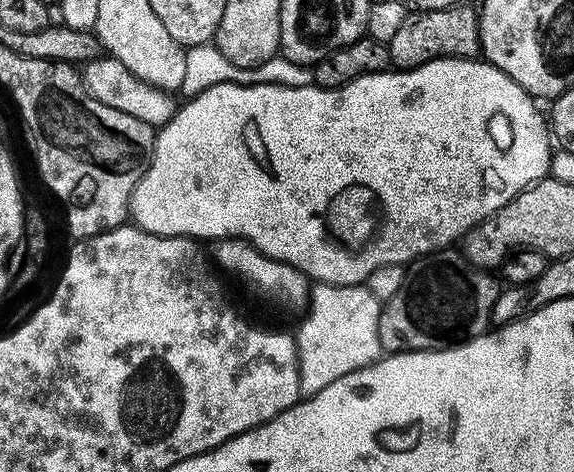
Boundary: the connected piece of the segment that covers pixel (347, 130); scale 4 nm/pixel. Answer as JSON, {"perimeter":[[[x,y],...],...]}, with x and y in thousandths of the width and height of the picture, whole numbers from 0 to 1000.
{"perimeter":[[[829,123],[822,125],[753,125],[749,133],[740,133],[735,142],[714,142],[711,146],[679,146],[676,150],[662,150],[652,159],[634,159],[618,172],[611,172],[601,184],[556,184],[540,180],[537,184],[502,184],[500,180],[486,180],[484,176],[390,176],[389,180],[368,180],[368,189],[354,189],[354,197],[338,201],[321,212],[322,220],[307,229],[305,242],[287,258],[287,267],[272,280],[267,299],[267,333],[260,341],[260,356],[249,367],[249,375],[235,392],[235,400],[228,409],[228,426],[225,428],[225,453],[230,470],[237,479],[247,481],[253,489],[261,489],[272,498],[328,498],[345,511],[376,511],[380,506],[427,506],[444,528],[451,528],[460,540],[467,540],[472,549],[484,549],[495,557],[503,557],[510,566],[517,566],[526,578],[537,583],[540,593],[554,600],[582,600],[596,608],[598,604],[611,604],[613,600],[629,604],[643,589],[643,581],[653,570],[660,570],[660,561],[681,561],[683,557],[697,557],[711,561],[723,549],[732,549],[735,540],[751,540],[756,532],[767,532],[780,525],[789,515],[801,508],[822,481],[833,481],[848,460],[855,460],[869,443],[876,443],[876,434],[883,434],[883,417],[876,413],[873,388],[876,388],[876,367],[880,367],[880,350],[883,350],[883,316],[925,316],[936,311],[939,303],[960,303],[960,278],[953,267],[953,252],[936,237],[937,220],[932,216],[930,203],[920,201],[901,174],[890,163],[883,163],[859,140],[850,129],[836,129],[831,133]]]}

